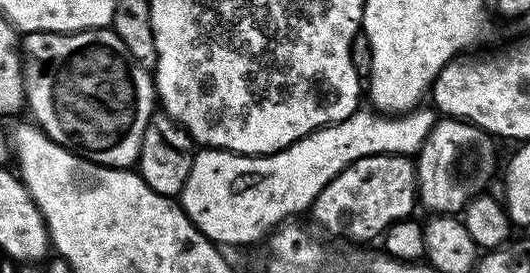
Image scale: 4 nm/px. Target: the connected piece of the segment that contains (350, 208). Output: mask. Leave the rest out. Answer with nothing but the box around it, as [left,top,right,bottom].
[312,155,418,245]

